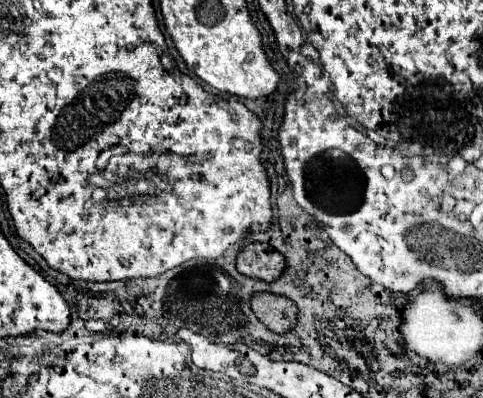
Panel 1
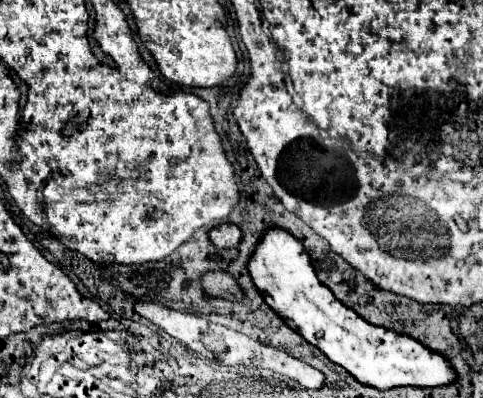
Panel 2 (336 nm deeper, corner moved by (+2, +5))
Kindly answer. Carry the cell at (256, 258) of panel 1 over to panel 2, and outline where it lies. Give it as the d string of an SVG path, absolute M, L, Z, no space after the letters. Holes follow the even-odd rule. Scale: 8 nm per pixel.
M220 224L208 232L208 238L216 248L232 248L242 240L242 232L236 224Z

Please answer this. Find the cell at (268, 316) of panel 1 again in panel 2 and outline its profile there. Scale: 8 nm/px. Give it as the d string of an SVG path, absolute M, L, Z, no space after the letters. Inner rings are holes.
M210 270L208 274L204 274L200 278L202 288L208 296L216 296L216 298L226 298L226 300L240 300L244 294L240 290L240 286L236 284L236 280L222 272L222 270Z

